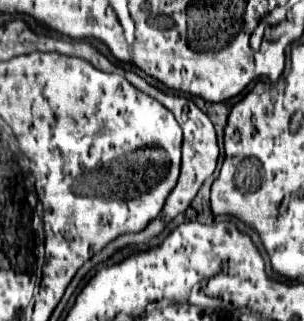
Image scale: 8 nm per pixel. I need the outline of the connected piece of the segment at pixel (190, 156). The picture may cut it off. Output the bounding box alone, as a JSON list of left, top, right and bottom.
[93,70,219,262]

